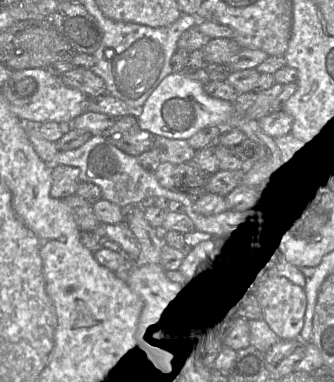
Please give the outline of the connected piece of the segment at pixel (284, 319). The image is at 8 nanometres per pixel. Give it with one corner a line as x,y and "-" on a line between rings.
273,276
258,295
264,321
279,340
298,339
307,308
305,289
290,280

